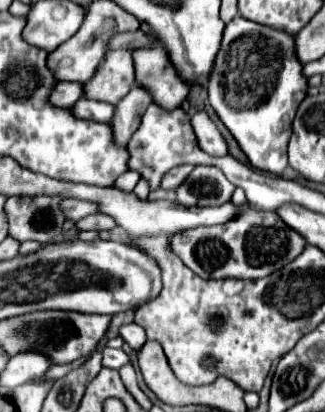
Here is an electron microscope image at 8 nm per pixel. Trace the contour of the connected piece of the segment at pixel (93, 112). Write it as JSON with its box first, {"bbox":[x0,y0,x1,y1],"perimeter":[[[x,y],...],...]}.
{"bbox":[70,99,116,123],"perimeter":[[[78,99],[78,101],[70,107],[70,113],[74,113],[74,117],[98,121],[98,123],[106,123],[106,121],[112,119],[114,109],[116,109],[114,105],[108,105],[108,103],[102,103],[102,101]]]}

